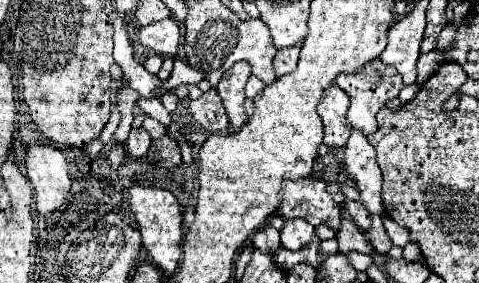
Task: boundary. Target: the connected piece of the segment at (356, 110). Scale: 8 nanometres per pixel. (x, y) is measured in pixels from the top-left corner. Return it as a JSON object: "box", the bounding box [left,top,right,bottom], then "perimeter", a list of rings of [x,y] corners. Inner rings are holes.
{"box":[335,59,401,135],"perimeter":[[[373,59],[371,63],[363,65],[359,71],[355,73],[341,73],[335,83],[351,97],[351,107],[349,107],[349,113],[347,113],[347,121],[349,121],[349,127],[363,133],[363,135],[371,135],[375,131],[379,131],[379,125],[377,125],[377,111],[391,99],[395,99],[401,91],[401,75],[399,71],[395,71],[395,67],[387,67],[381,63],[381,59]]]}

